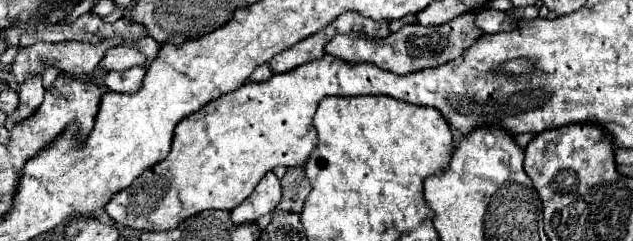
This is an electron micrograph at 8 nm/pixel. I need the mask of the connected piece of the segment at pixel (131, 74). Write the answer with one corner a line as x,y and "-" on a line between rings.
135,66
135,68
129,68
125,72
107,72
105,74
105,84
113,92
133,94
133,92
137,92
141,88
145,72
147,72
147,68
143,68
143,66

